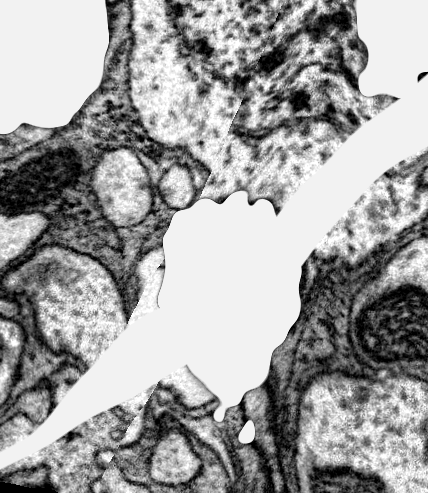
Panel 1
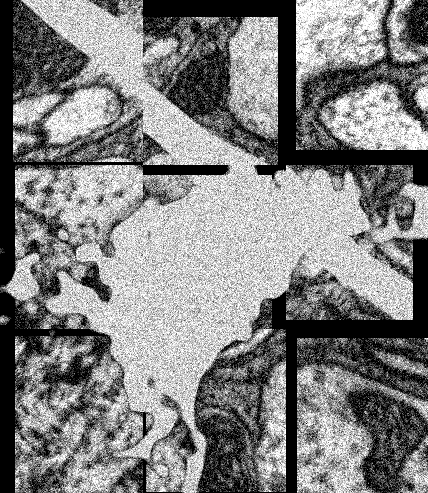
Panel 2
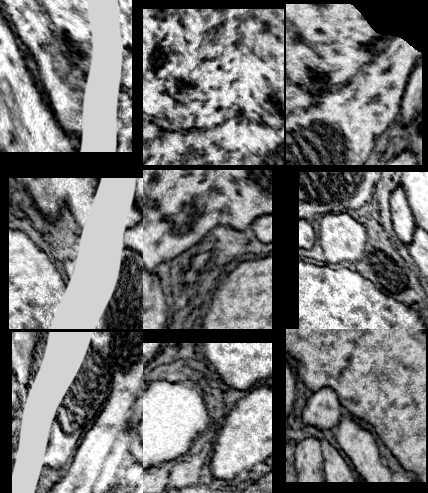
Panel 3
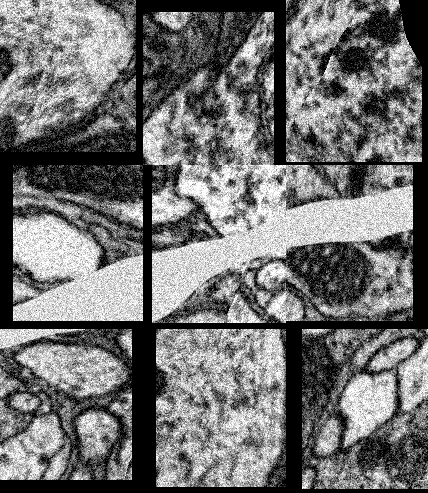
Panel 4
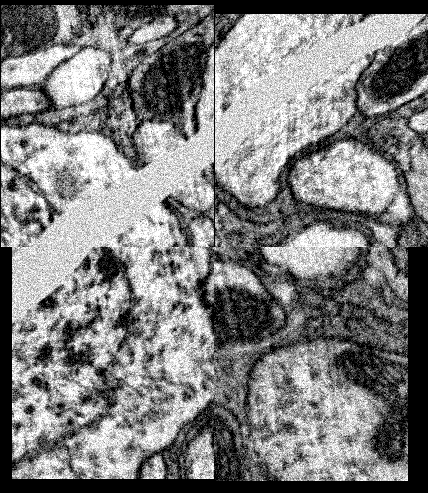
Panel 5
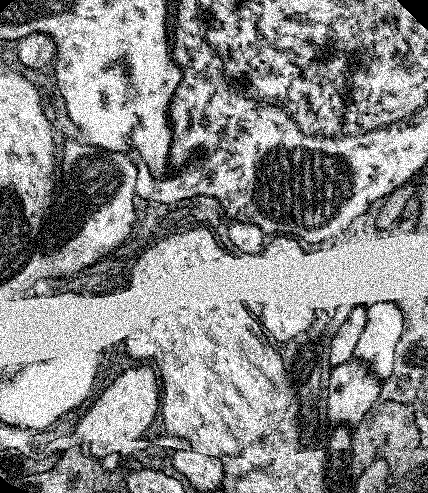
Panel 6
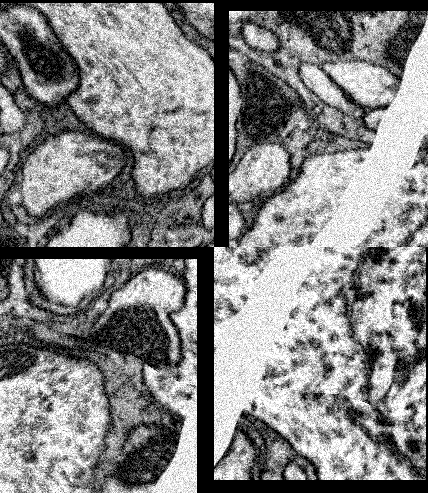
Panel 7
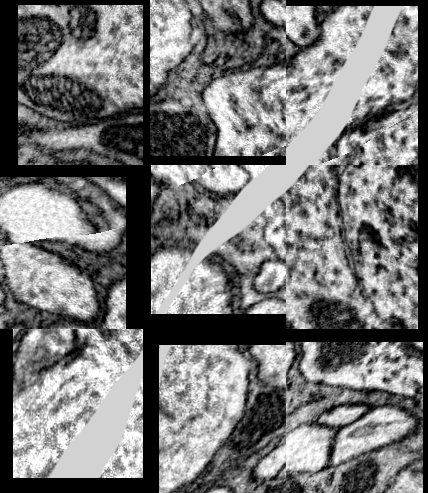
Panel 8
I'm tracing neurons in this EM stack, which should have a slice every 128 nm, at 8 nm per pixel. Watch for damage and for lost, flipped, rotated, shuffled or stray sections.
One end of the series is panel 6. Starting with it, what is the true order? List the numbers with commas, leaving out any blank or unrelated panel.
6, 3, 4, 8, 7, 5, 2, 1

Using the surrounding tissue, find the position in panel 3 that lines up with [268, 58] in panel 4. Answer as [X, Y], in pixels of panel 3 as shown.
[59, 43]

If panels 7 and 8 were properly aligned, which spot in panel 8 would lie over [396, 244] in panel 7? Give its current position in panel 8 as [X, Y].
[359, 293]

